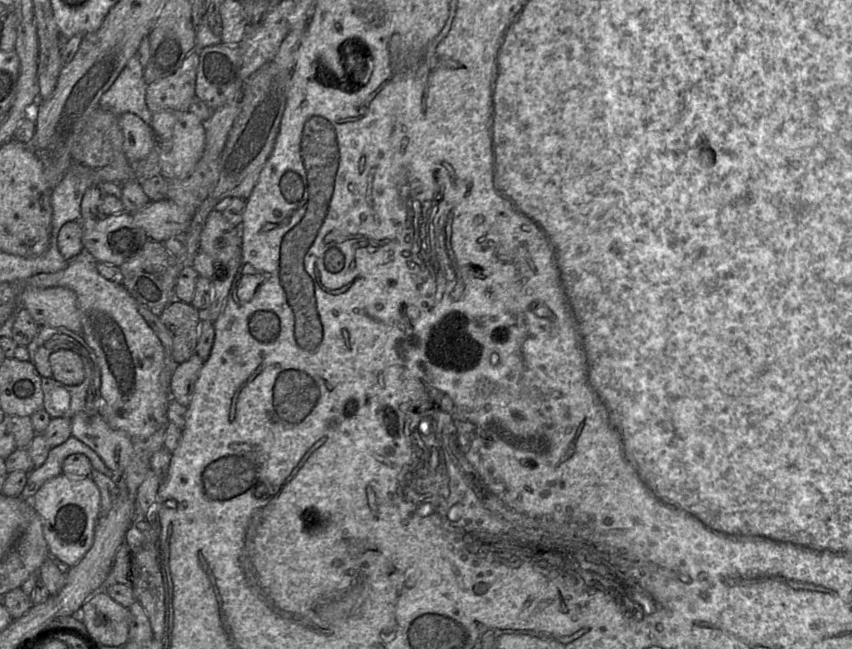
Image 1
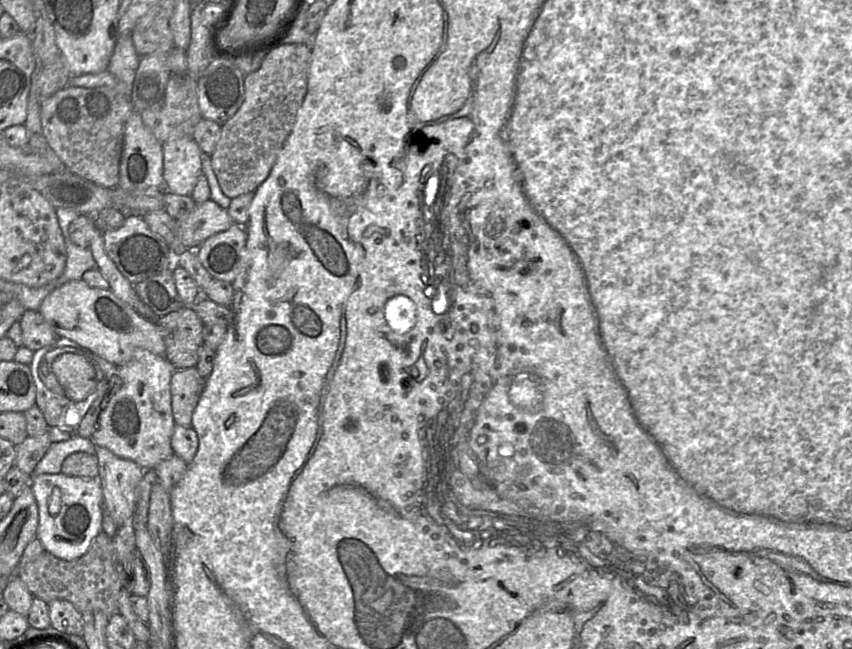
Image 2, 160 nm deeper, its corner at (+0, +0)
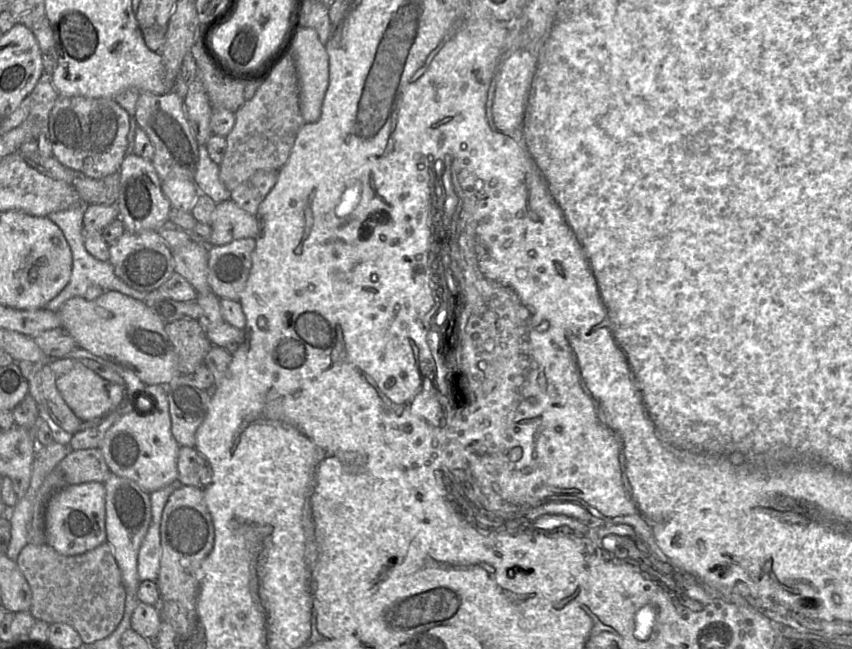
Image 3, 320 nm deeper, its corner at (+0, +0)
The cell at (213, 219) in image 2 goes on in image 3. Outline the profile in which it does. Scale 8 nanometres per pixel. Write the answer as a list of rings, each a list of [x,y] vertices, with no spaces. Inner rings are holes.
[[[232,199],[217,203],[211,221],[210,246],[243,238],[256,238],[260,224],[256,215],[240,208]]]

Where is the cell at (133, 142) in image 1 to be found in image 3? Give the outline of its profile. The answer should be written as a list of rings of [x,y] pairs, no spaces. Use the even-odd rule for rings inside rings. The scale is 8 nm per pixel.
[[[131,152],[124,157],[120,175],[119,197],[116,205],[126,232],[158,231],[169,220],[171,203],[163,193],[162,181],[153,166],[152,160],[142,158]]]

